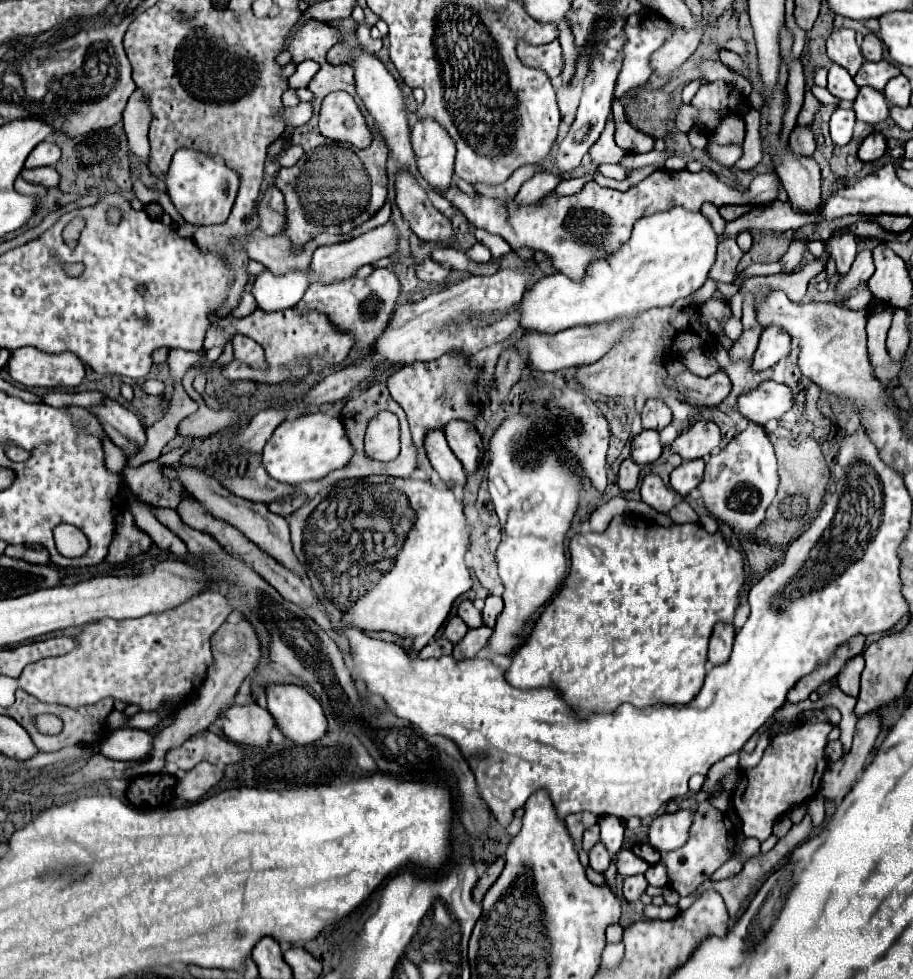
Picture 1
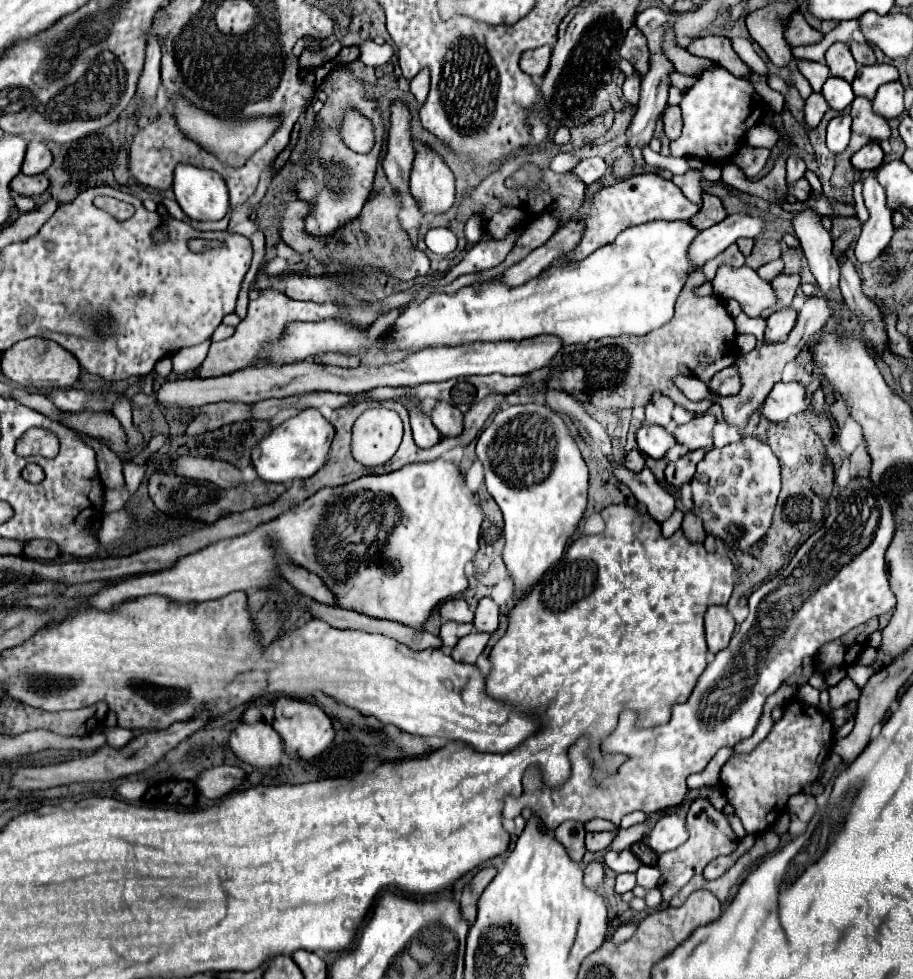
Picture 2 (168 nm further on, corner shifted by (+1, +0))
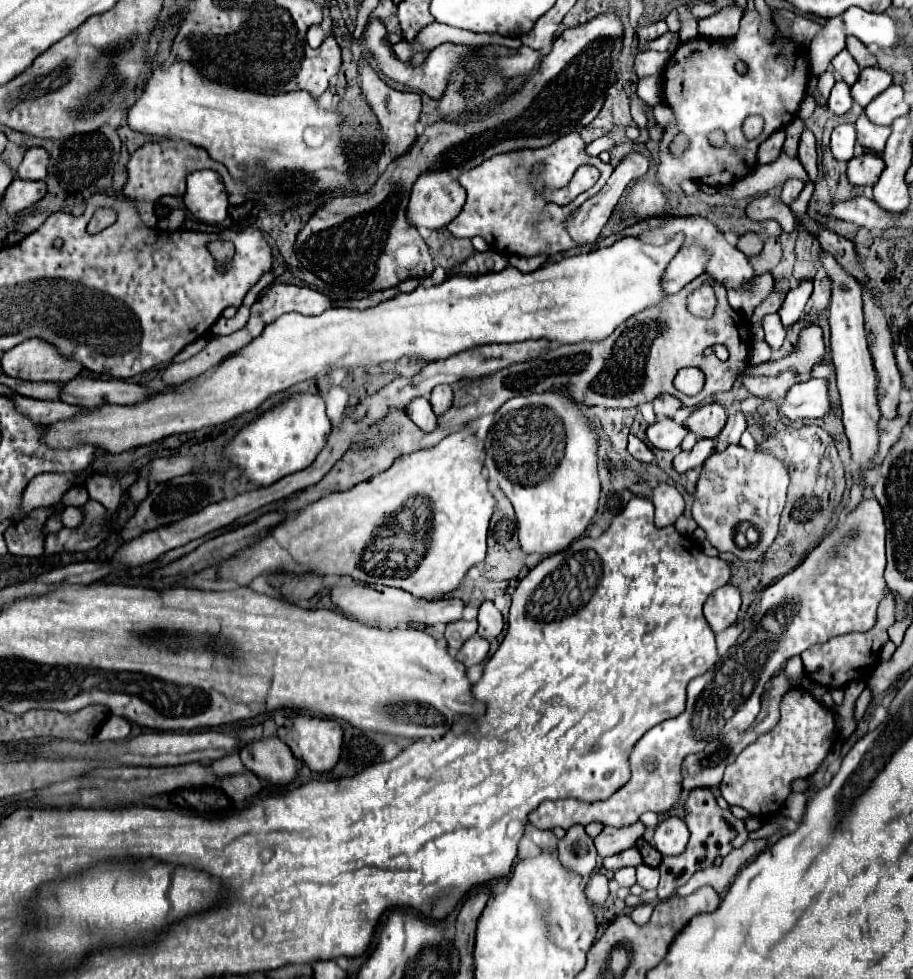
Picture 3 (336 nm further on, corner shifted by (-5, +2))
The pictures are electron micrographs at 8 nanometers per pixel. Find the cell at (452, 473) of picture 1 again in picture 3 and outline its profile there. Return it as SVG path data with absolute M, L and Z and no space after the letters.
M414 398L406 406L406 416L424 432L432 432L436 428L436 414L426 398Z

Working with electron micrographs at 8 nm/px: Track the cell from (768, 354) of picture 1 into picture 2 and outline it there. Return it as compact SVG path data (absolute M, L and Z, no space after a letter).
M786 308L786 310L778 310L774 312L768 320L766 332L764 332L764 342L778 342L782 338L786 338L792 330L792 326L796 324L796 310L794 308Z

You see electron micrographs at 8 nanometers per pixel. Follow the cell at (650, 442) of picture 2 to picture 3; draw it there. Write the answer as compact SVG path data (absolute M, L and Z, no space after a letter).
M660 418L646 430L648 440L658 450L676 450L686 434L688 434L686 426L676 424L672 418Z

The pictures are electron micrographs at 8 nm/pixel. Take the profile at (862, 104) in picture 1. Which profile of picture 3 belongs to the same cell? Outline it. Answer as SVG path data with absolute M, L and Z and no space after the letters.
M862 114L856 122L856 132L858 132L858 142L866 148L866 152L874 152L874 154L882 154L886 140L890 136L890 128L888 126L876 126L872 124L866 114Z

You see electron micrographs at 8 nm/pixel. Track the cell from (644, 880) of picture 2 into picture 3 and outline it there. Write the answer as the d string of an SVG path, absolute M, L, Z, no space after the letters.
M640 864L636 868L636 884L642 886L644 890L652 890L658 886L658 868L652 868L652 866L646 866L646 864Z

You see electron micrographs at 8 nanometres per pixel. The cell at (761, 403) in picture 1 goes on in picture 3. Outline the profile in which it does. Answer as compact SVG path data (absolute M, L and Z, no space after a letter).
M812 378L808 382L800 382L790 388L786 400L780 408L782 416L796 420L796 418L822 418L830 412L830 398L828 398L828 380L826 378Z

